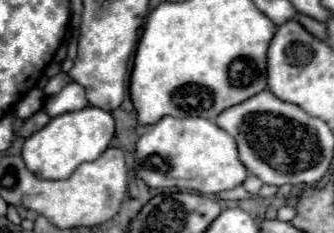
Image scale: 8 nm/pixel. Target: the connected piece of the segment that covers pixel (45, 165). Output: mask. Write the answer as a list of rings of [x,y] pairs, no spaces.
[[[88,106],[78,112],[68,112],[52,118],[42,130],[26,138],[22,148],[22,160],[26,168],[44,180],[64,180],[70,178],[72,172],[84,164],[96,160],[108,146],[114,136],[114,118],[110,112]]]

